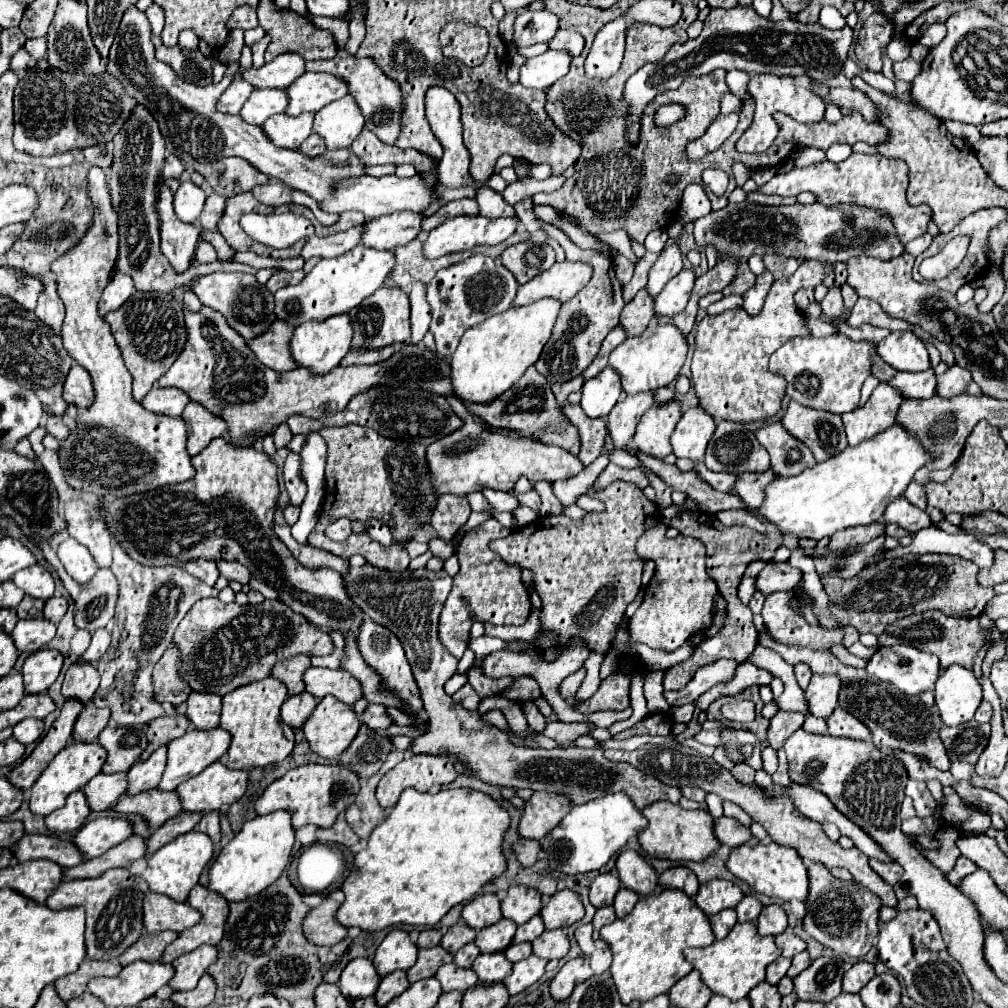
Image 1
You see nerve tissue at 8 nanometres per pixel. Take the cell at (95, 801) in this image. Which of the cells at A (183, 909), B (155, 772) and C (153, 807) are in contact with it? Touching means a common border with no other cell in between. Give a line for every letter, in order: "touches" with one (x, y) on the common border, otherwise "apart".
A: apart
B: touches (127, 783)
C: touches (119, 799)

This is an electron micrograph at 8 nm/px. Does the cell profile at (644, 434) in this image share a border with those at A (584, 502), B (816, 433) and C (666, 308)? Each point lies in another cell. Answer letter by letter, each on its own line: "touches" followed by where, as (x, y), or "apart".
A: apart
B: apart
C: apart

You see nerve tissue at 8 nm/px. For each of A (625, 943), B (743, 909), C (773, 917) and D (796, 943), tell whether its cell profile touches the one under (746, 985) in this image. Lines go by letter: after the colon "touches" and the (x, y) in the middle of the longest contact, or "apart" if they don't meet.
A: touches (694, 946)
B: touches (745, 921)
C: touches (759, 933)
D: touches (777, 946)

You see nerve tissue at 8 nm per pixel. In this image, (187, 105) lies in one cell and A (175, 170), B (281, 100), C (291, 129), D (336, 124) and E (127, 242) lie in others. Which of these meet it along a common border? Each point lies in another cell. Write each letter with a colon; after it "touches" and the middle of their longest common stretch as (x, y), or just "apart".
A: touches (176, 156)
B: touches (247, 122)
C: touches (275, 143)
D: touches (338, 147)
E: touches (157, 123)

